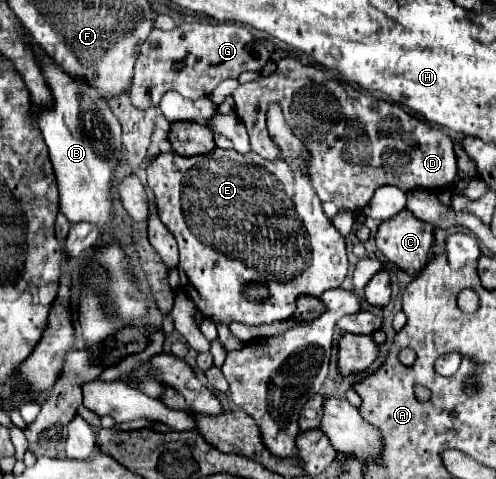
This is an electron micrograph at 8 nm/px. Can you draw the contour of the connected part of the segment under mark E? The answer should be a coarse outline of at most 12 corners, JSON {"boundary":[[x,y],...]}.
{"boundary":[[279,106],[277,162],[159,154],[147,186],[213,322],[347,276]]}

